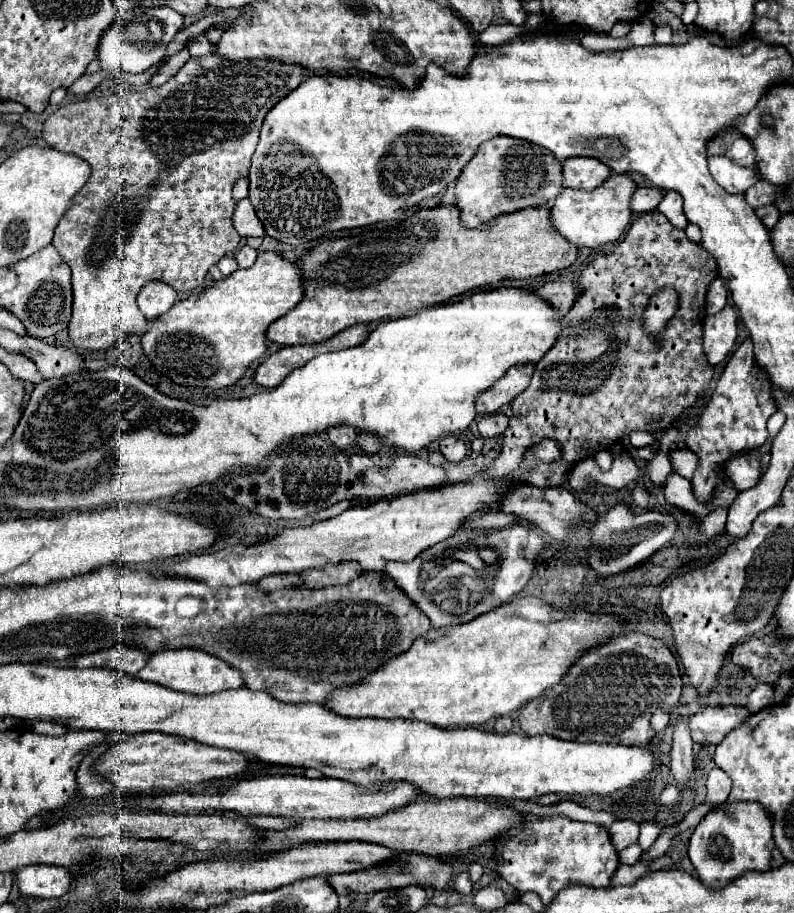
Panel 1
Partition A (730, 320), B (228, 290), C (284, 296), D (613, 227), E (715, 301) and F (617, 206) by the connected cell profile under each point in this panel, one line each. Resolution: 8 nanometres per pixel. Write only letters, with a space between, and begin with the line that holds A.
A
B C
D F
E

